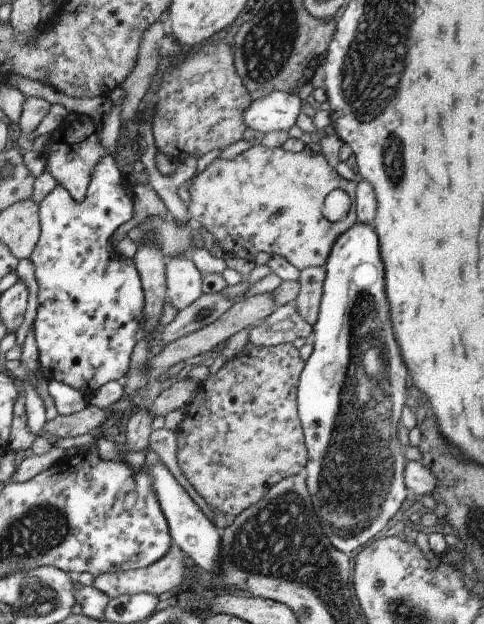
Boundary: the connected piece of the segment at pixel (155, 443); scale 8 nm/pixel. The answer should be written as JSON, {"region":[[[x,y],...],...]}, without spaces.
{"region":[[[162,427],[157,430],[153,430],[148,437],[148,446],[150,451],[158,455],[162,463],[166,465],[170,473],[176,478],[176,481],[184,487],[188,495],[194,500],[194,503],[200,507],[206,517],[214,522],[213,512],[207,502],[196,492],[195,488],[192,488],[192,484],[188,482],[188,479],[182,474],[181,468],[178,464],[177,458],[177,428],[166,429]]]}

